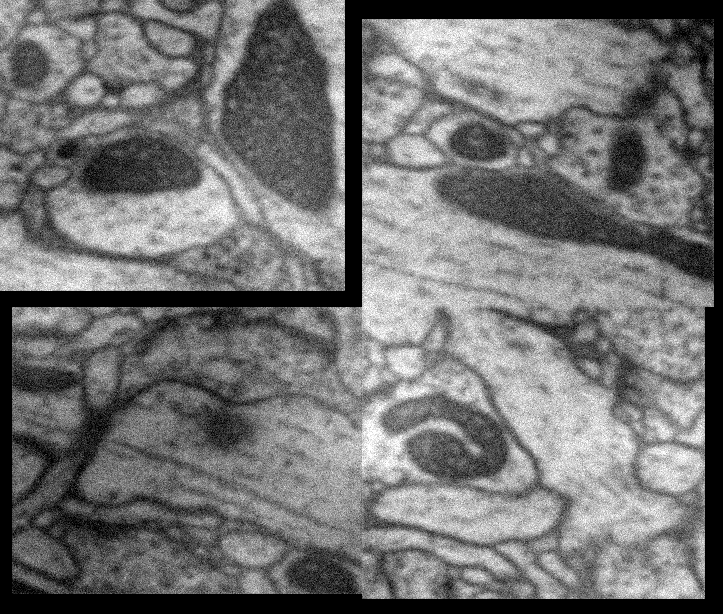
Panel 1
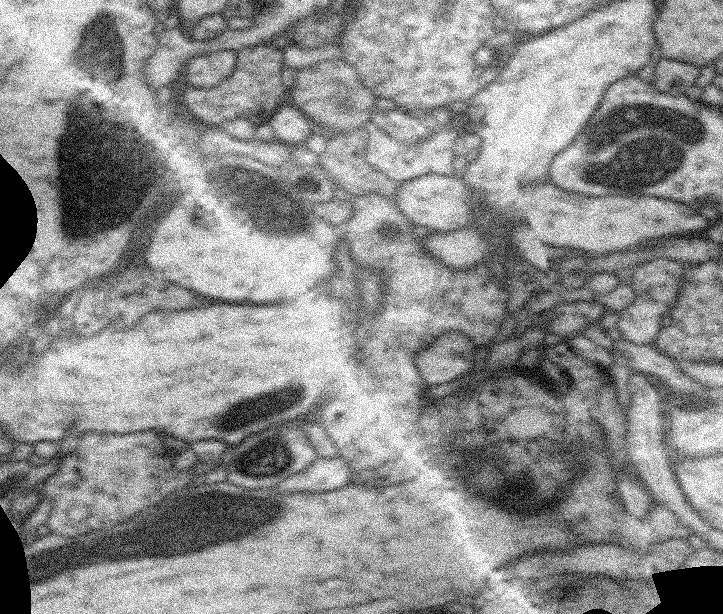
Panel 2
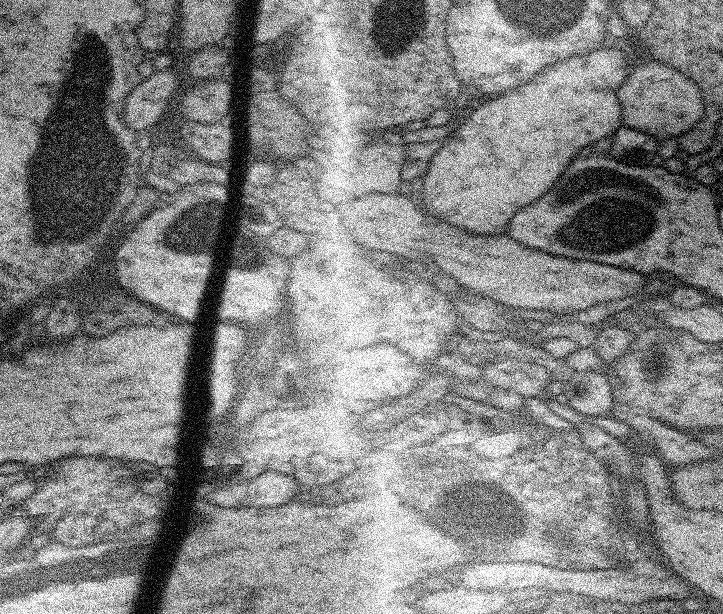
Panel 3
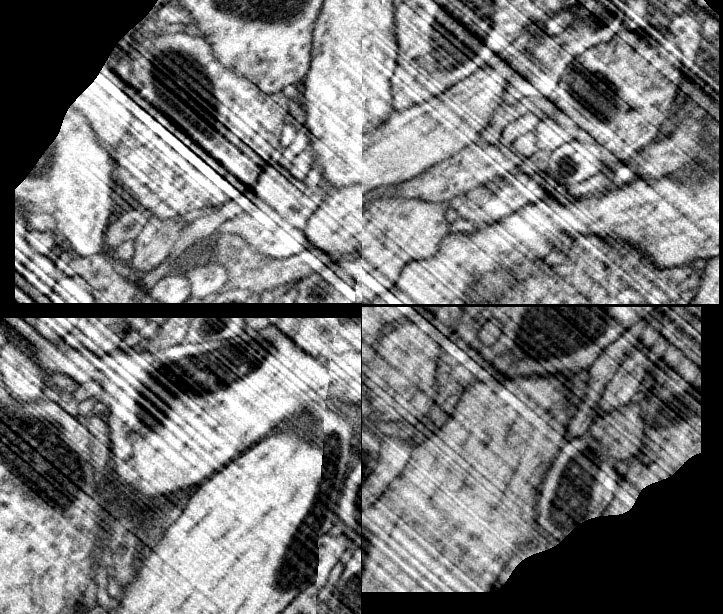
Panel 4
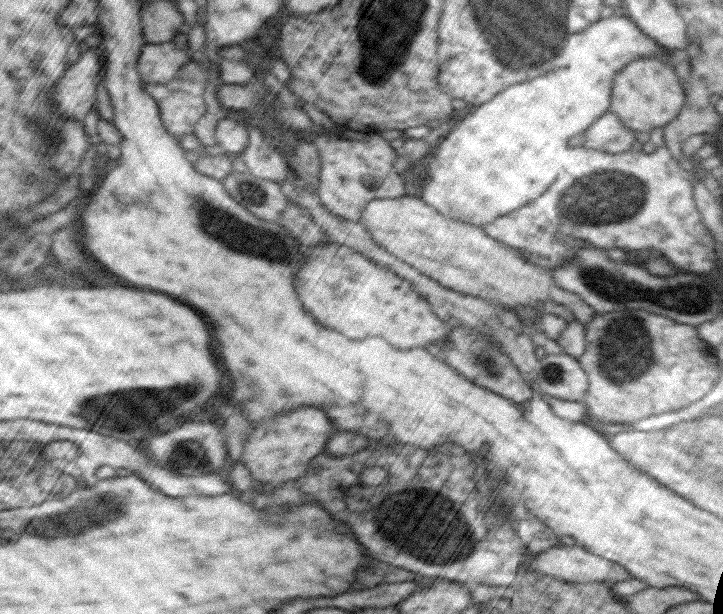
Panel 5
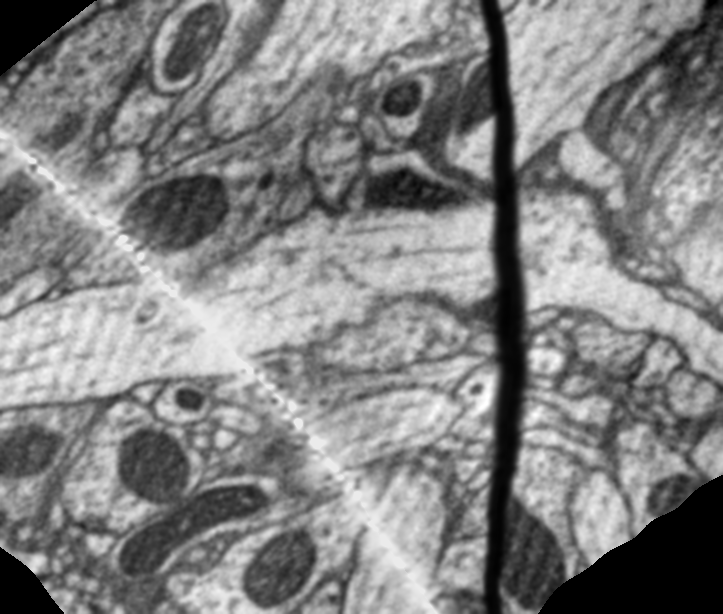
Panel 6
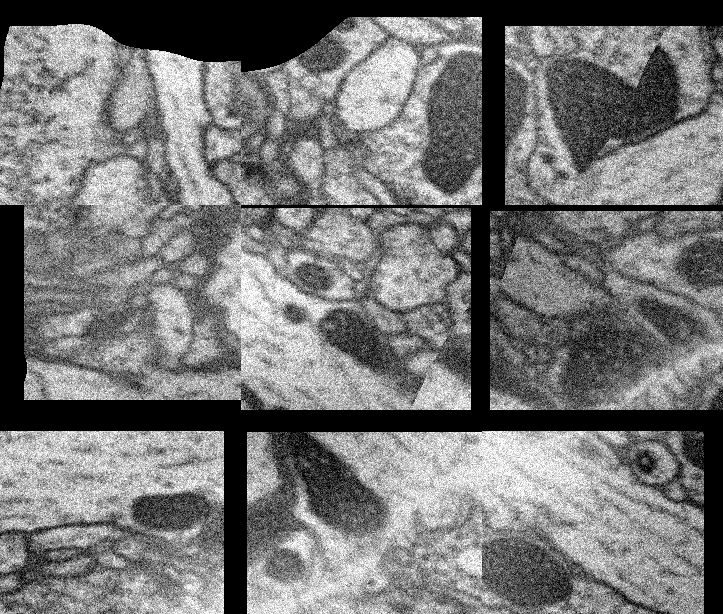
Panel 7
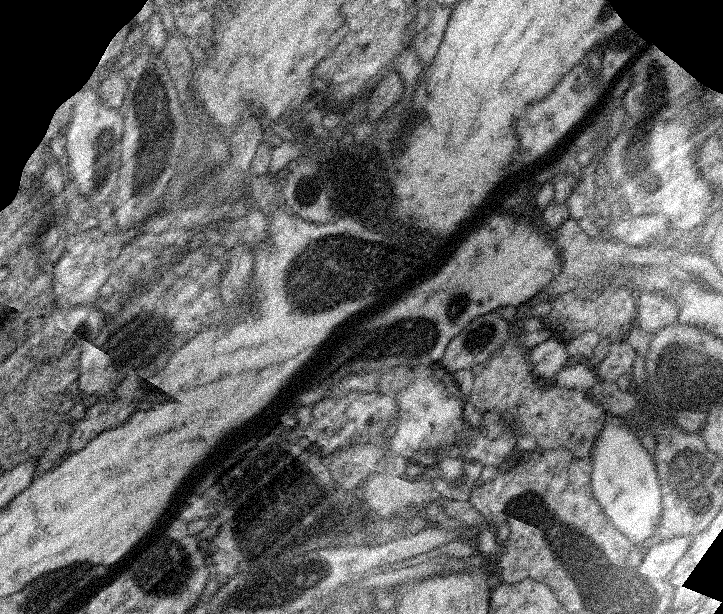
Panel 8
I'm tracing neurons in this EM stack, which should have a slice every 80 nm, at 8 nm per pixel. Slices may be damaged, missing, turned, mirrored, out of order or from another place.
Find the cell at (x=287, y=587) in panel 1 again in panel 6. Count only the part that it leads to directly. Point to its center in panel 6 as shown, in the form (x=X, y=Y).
(x=183, y=41)

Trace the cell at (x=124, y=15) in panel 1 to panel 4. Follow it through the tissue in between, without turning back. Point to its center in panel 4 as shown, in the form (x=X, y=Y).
(x=101, y=327)

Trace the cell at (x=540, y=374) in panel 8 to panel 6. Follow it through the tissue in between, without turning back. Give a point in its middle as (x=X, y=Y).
(x=539, y=360)

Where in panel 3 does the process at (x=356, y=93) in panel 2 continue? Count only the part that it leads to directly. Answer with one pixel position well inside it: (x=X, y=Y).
(x=266, y=119)

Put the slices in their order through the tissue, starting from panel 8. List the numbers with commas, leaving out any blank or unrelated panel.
8, 7, 6, 5, 4, 3, 2, 1

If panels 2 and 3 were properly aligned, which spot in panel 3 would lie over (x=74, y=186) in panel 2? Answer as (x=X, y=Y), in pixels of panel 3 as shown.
(x=37, y=201)

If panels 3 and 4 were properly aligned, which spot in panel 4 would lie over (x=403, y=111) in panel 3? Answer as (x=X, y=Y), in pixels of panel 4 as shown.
(x=261, y=149)

